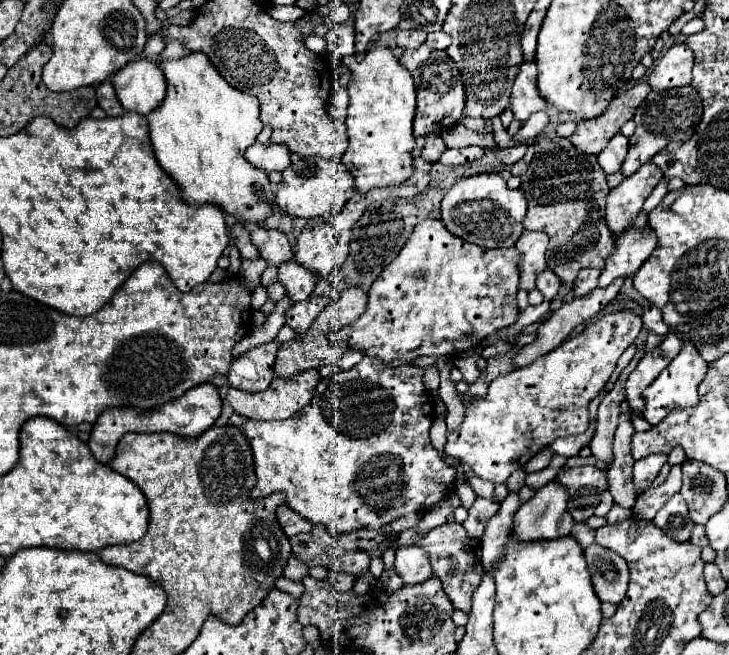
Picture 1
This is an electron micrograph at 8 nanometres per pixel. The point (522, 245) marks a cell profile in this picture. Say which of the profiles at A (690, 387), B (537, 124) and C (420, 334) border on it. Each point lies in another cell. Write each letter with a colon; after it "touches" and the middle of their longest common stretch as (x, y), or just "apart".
A: apart
B: apart
C: touches (518, 265)

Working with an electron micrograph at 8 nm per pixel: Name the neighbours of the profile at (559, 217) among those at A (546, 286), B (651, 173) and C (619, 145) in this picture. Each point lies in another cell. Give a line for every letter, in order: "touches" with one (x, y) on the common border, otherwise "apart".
A: touches (555, 275)
B: touches (605, 216)
C: touches (600, 165)

